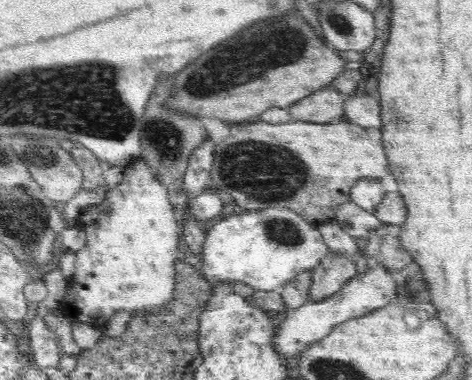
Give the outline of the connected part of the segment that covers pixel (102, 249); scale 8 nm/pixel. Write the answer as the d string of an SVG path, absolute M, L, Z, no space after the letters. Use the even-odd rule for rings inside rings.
M137 157L128 164L123 171L123 181L116 185L115 187L109 187L107 183L106 186L106 198L100 202L100 204L92 204L87 210L78 218L76 224L80 231L86 234L87 242L86 245L76 252L76 262L75 262L75 274L72 276L70 281L71 291L65 292L63 301L61 302L62 314L67 315L70 319L83 322L84 324L91 324L92 326L103 327L108 323L108 320L112 320L112 316L116 312L124 310L132 315L132 318L137 315L144 315L145 313L150 313L154 315L158 313L165 305L168 305L173 300L175 275L176 275L176 264L177 261L182 258L180 252L180 242L178 235L178 224L176 223L176 218L174 217L174 210L172 209L171 202L169 201L168 191L164 188L159 180L155 177L154 171L150 168L150 164L144 162L141 158Z

